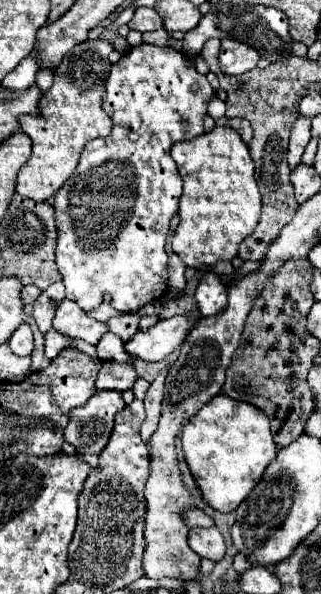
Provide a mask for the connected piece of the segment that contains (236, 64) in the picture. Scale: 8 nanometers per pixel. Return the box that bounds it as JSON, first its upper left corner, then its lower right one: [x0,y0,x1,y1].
[221,39,259,75]

